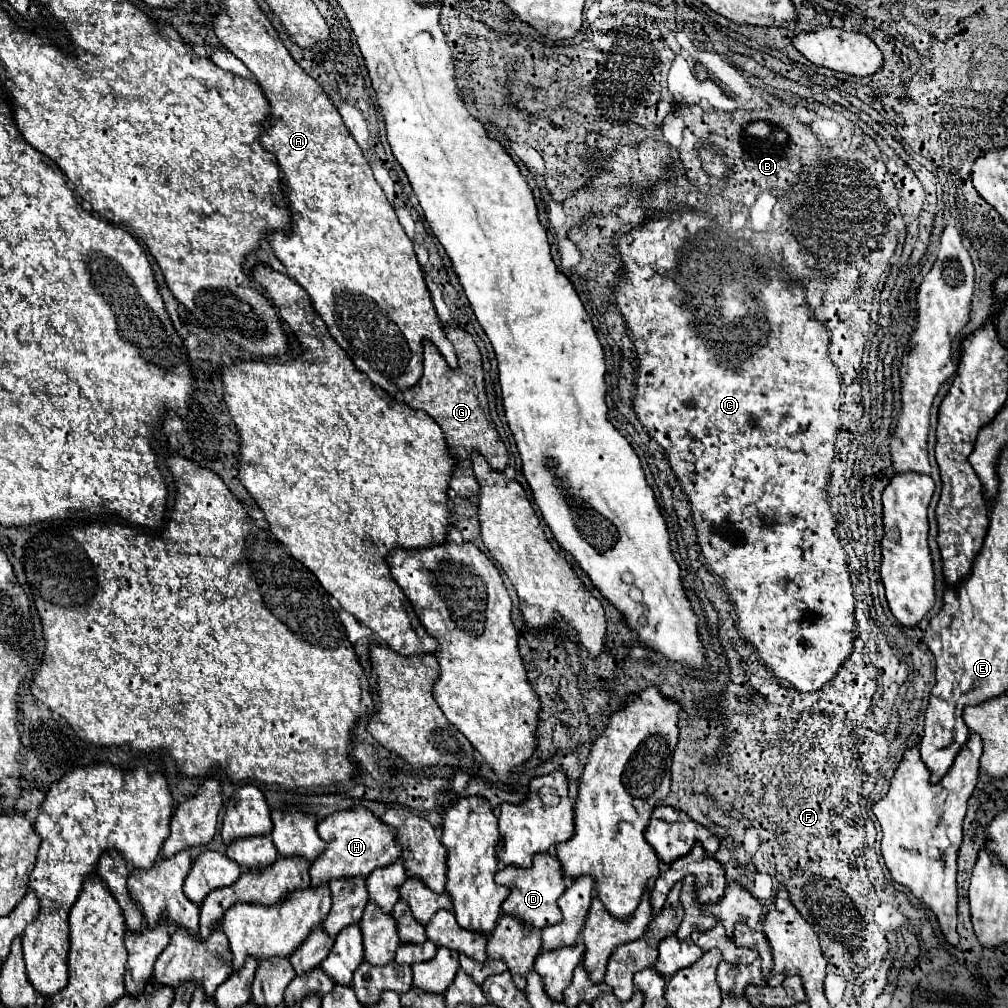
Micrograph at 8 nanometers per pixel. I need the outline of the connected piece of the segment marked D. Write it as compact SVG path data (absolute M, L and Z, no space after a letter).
M537 854L533 858L533 866L531 868L517 868L517 866L501 866L501 870L495 876L497 884L503 884L511 890L511 894L507 896L507 900L503 902L503 912L509 916L515 916L523 922L525 930L531 928L545 928L551 924L557 924L563 920L563 914L557 906L557 898L567 890L563 874L561 874L561 866L559 860L551 854Z

